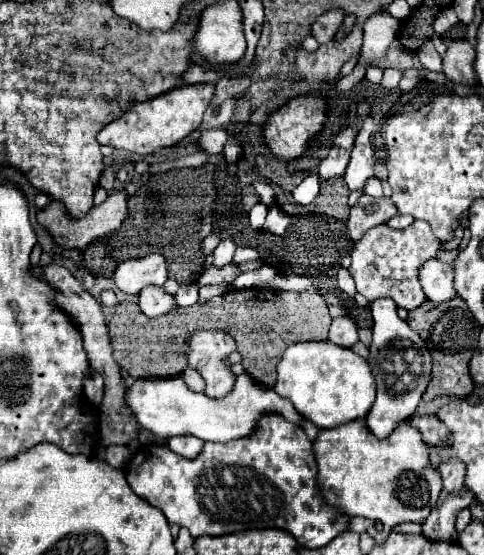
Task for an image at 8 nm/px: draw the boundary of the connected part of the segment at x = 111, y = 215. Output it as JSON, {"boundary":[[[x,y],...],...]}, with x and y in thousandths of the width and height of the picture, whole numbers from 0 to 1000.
{"boundary":[[[242,344],[242,348],[229,348],[209,369],[188,373],[180,380],[180,387],[167,391],[167,395],[147,395],[138,387],[130,366],[122,369],[118,362],[105,362],[97,373],[89,373],[76,384],[76,402],[97,413],[97,420],[114,431],[114,438],[122,445],[130,445],[130,449],[176,449],[188,434],[217,427],[217,423],[233,420],[238,413],[246,413],[258,387],[262,387],[262,351],[258,351],[258,344]]]}

